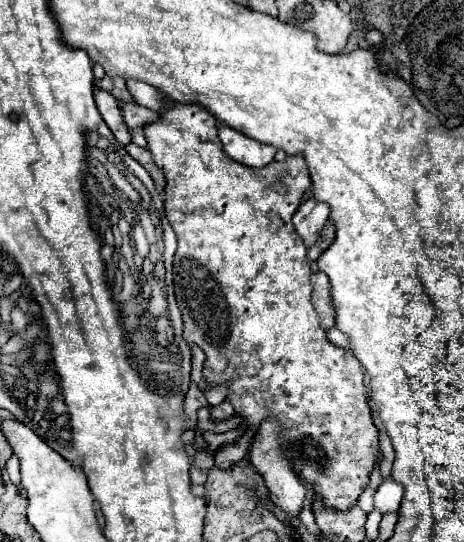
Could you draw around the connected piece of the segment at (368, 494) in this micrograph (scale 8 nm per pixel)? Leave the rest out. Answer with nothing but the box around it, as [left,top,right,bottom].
[358,478,380,514]

